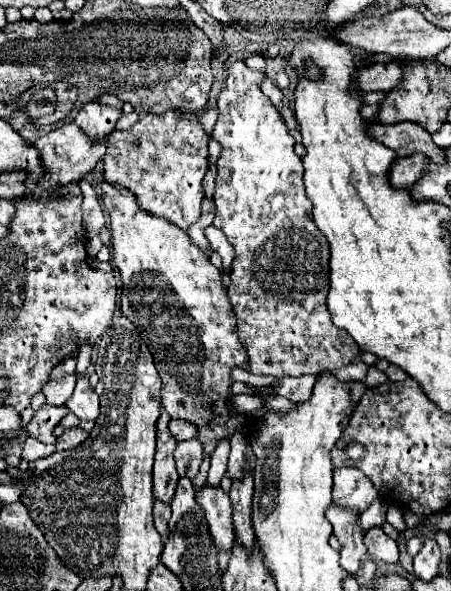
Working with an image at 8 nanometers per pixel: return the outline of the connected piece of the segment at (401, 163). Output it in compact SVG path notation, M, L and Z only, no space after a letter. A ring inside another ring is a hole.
M412 154L406 158L396 158L390 170L390 182L396 188L410 188L414 182L418 182L418 176L422 176L424 166L430 162L424 154Z

